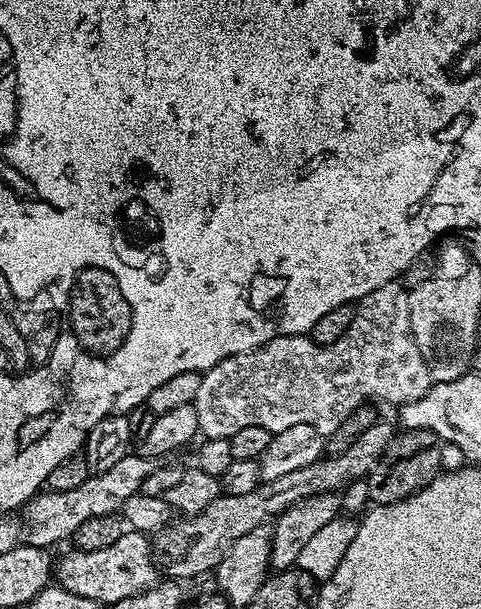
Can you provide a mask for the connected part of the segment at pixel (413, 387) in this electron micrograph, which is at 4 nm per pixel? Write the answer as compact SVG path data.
M311 335L276 336L246 354L234 354L203 373L194 401L200 432L207 439L229 439L246 426L262 426L270 433L290 430L290 426L314 426L327 438L355 411L361 411L363 400L381 400L384 404L409 404L428 393L434 381L420 352L380 352L384 360L376 364L372 356L360 356L360 348L344 344L315 344Z

